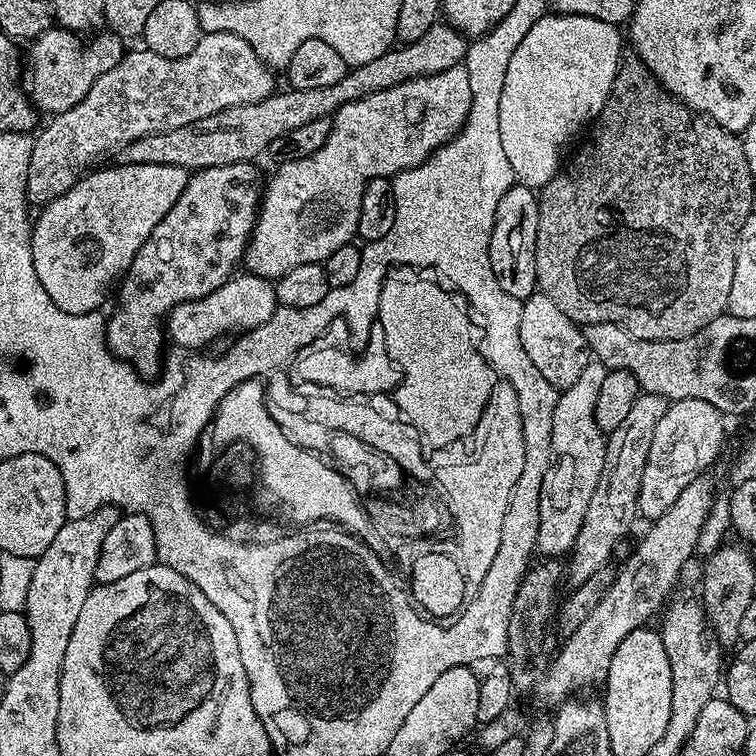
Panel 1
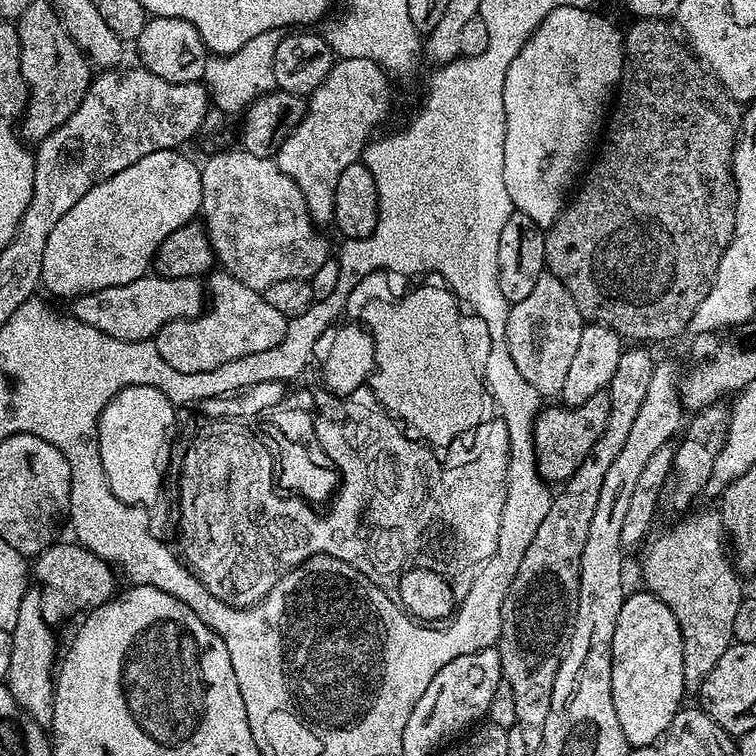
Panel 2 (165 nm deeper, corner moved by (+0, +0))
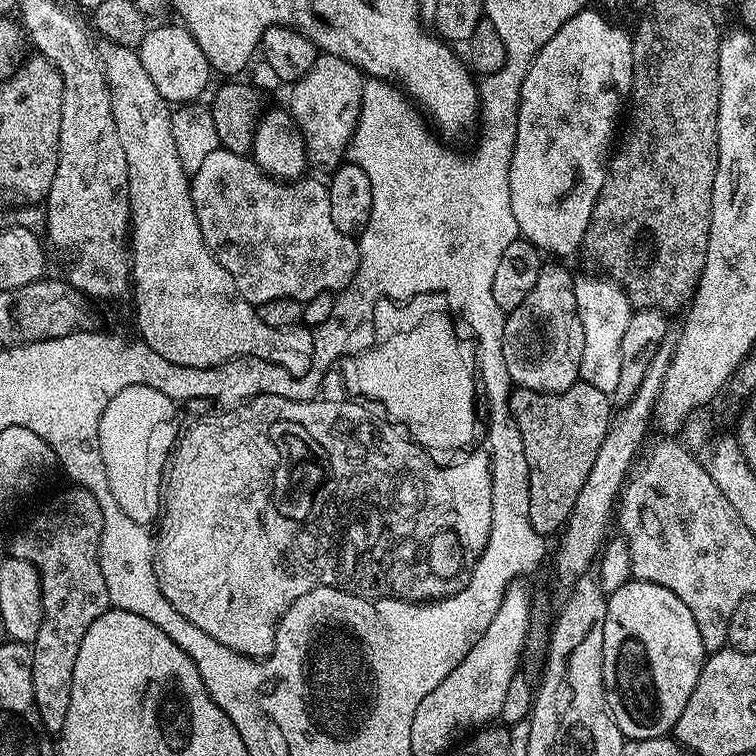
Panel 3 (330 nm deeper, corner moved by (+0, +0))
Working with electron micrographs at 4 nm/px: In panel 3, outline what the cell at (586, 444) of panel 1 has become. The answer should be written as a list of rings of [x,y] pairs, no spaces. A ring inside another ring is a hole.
[[[577,275],[574,279],[574,302],[578,318],[582,322],[584,339],[580,380],[611,394],[618,387],[622,367],[622,337],[626,326],[630,323],[634,305],[628,299],[628,293],[615,280],[600,276]]]

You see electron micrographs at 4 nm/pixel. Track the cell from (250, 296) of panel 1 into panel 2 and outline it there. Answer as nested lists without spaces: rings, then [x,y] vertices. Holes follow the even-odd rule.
[[[149,274],[134,282],[126,282],[126,286],[110,286],[106,290],[77,296],[71,304],[71,319],[94,326],[94,330],[102,330],[102,334],[110,334],[110,338],[138,342],[152,340],[158,330],[170,322],[199,316],[206,308],[206,288],[194,276]]]

